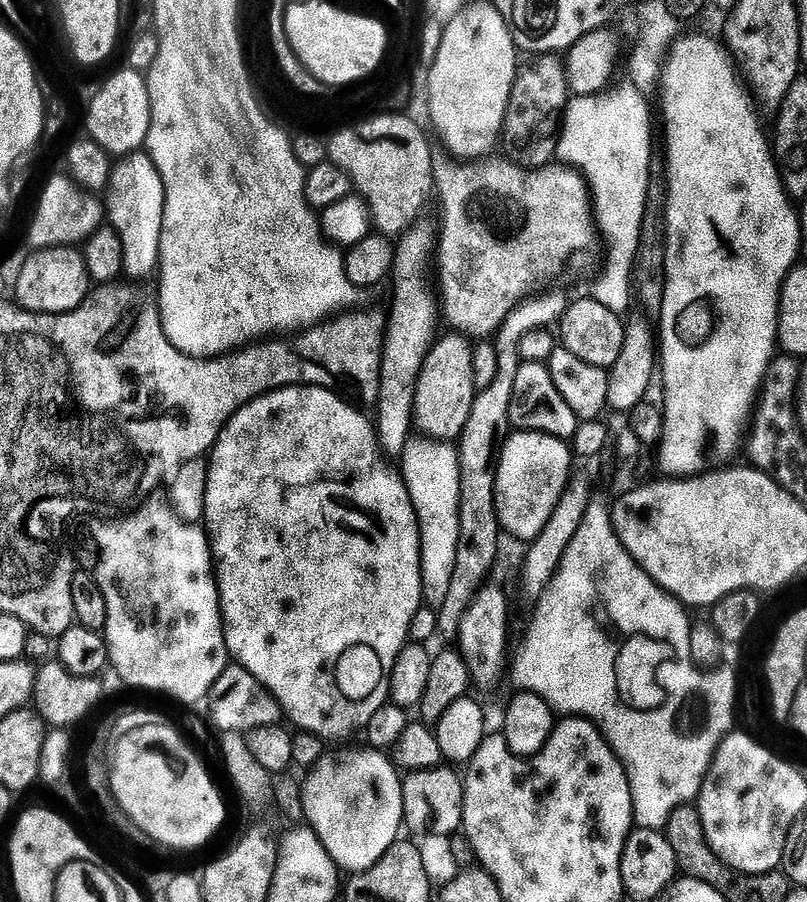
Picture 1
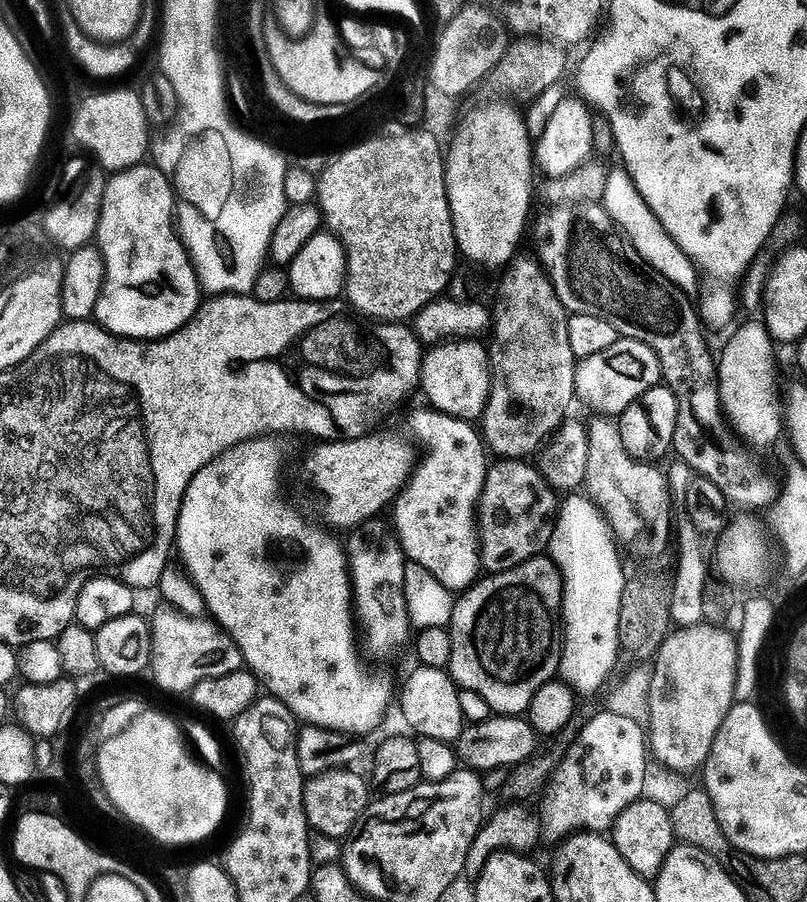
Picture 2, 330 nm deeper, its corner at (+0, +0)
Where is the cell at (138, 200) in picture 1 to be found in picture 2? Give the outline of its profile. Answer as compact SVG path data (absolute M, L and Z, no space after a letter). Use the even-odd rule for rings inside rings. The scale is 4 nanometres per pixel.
M155 166L127 168L109 179L100 211L100 225L96 231L98 247L104 255L106 278L95 319L113 336L145 342L169 336L188 323L202 303L196 267L178 235L177 201L169 177Z

